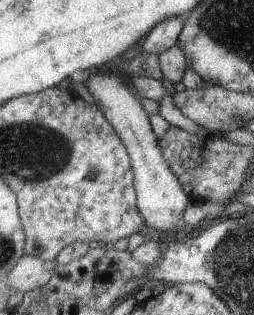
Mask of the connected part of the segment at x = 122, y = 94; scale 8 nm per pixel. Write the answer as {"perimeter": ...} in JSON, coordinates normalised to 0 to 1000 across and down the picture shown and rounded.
{"perimeter":[[[469,222],[437,232],[386,229],[346,235],[327,257],[382,314],[382,337],[406,365],[445,394],[500,467],[516,505],[516,543],[531,556],[531,606],[539,606],[539,657],[571,695],[571,717],[626,733],[673,733],[724,717],[728,670],[744,651],[748,619],[728,606],[709,562],[681,549],[579,352],[563,346],[543,295],[524,295],[476,254]]]}

